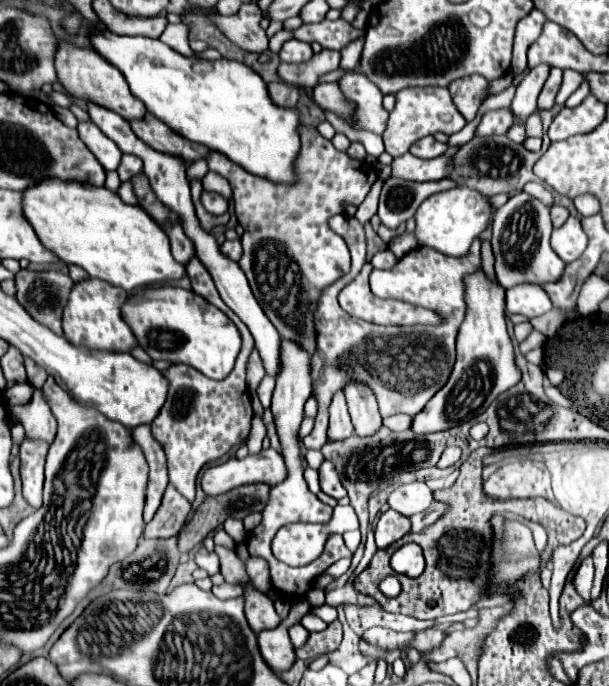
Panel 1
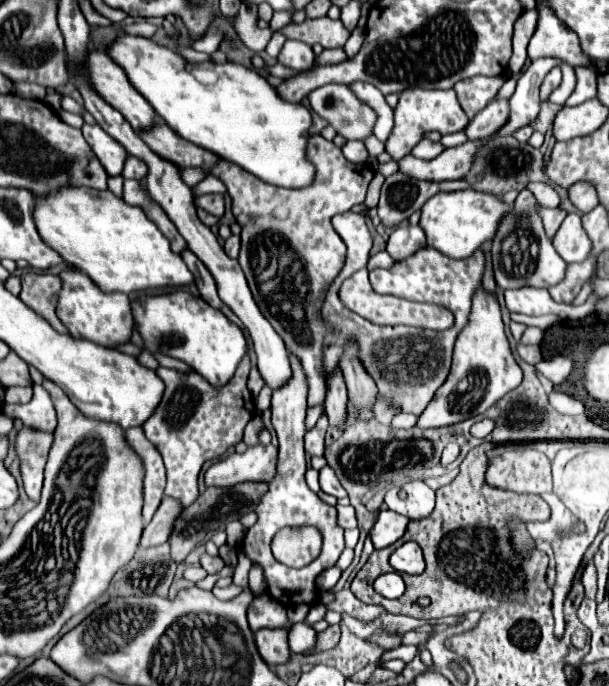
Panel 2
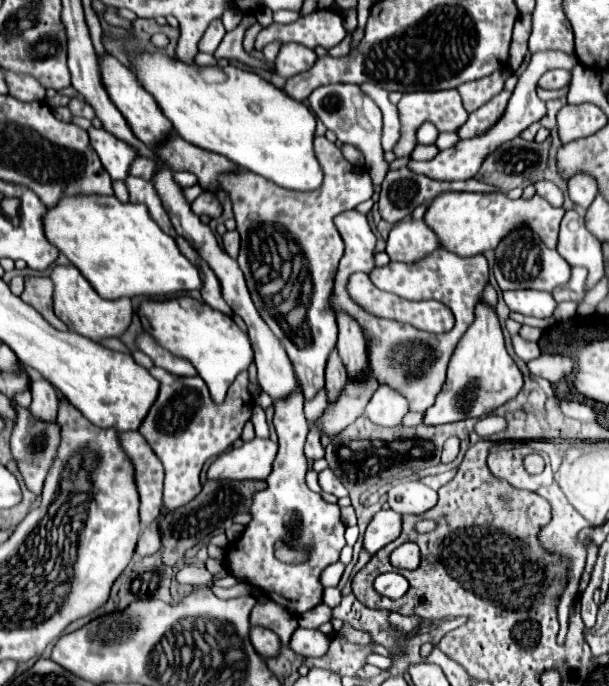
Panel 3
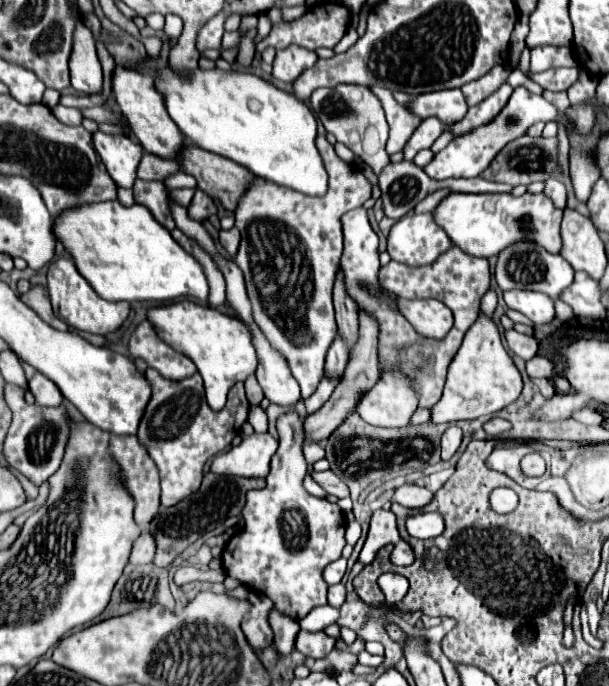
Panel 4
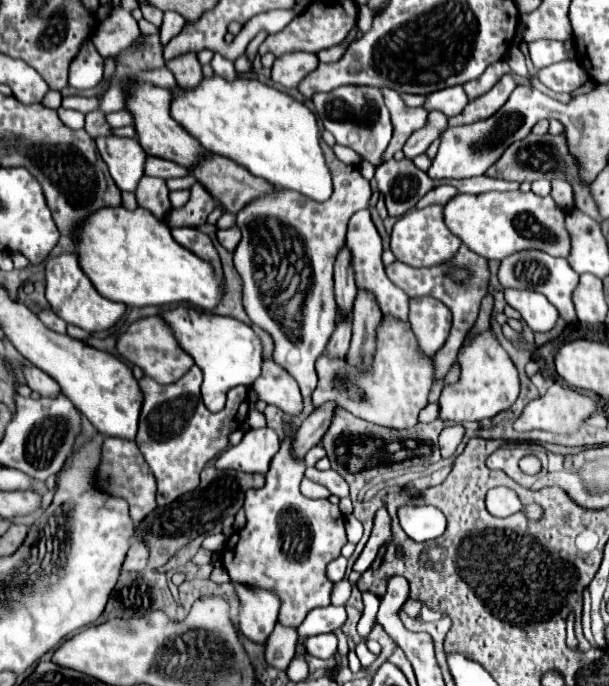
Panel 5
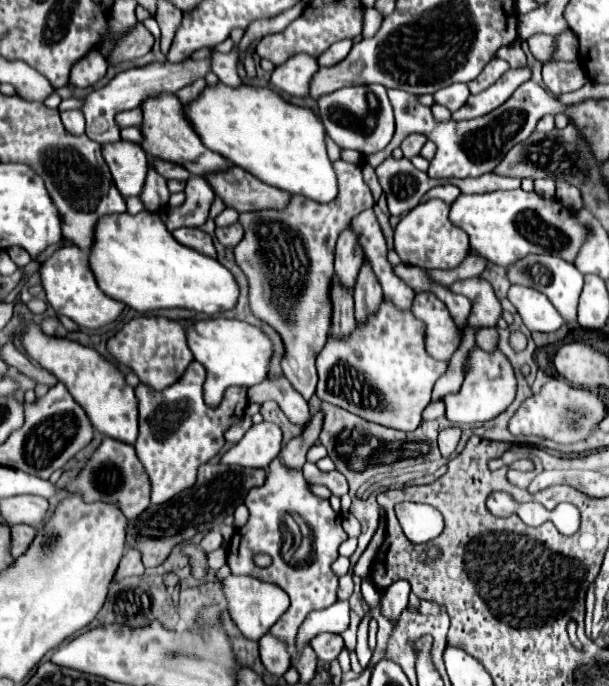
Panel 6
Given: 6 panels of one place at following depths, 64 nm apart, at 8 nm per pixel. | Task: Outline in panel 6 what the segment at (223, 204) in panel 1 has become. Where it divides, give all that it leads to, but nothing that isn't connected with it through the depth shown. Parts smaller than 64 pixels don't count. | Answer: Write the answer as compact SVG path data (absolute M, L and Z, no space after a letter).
M190 176L184 192L186 192L186 202L182 206L166 208L160 212L160 218L170 232L174 232L180 226L200 228L208 218L214 200L214 192L208 186L208 182L202 176Z

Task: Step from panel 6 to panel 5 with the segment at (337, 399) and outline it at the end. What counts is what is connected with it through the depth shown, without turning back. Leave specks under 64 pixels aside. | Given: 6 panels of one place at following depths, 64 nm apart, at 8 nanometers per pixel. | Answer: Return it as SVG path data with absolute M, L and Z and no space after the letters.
M384 318L378 328L376 364L372 364L372 372L356 372L356 368L348 368L346 360L332 360L326 352L316 362L316 370L320 380L312 394L314 408L328 400L336 400L354 416L396 430L406 430L418 424L418 412L426 406L428 388L434 380L432 362L418 348L410 324L394 318Z

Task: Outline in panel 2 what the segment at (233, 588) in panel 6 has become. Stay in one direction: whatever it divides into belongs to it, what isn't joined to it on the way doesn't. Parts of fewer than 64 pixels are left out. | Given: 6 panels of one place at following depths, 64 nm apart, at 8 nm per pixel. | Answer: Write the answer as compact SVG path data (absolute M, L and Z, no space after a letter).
M266 628L266 630L258 630L254 636L256 636L258 652L270 668L288 662L292 652L290 652L290 646L288 645L288 631L286 629L273 630Z

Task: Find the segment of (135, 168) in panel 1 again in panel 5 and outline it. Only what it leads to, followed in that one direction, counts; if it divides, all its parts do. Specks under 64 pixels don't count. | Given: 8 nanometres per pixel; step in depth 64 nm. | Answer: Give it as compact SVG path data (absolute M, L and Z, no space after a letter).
M148 156L144 162L144 176L156 176L156 178L168 180L168 178L180 178L186 174L188 174L188 170L184 166L170 162L170 160Z

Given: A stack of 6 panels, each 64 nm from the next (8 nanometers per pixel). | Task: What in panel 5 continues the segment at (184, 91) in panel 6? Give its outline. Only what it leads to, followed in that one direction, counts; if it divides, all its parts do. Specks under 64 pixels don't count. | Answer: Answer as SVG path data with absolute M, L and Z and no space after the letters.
M188 52L184 56L176 56L166 62L168 70L174 74L176 82L182 88L194 88L202 80L202 70L196 52Z

